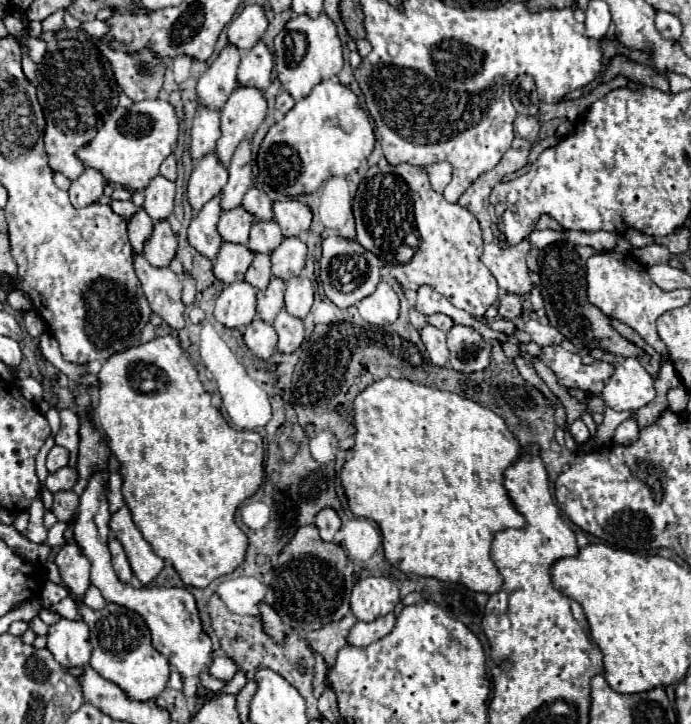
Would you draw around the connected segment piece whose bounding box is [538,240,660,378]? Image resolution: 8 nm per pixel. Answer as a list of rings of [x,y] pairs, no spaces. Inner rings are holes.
[[[566,240],[554,242],[546,248],[542,248],[542,252],[538,254],[538,266],[540,270],[540,290],[542,290],[542,298],[544,298],[544,308],[548,314],[548,320],[552,326],[558,326],[558,330],[562,330],[564,336],[568,336],[570,342],[574,342],[576,348],[602,348],[604,352],[610,354],[620,354],[620,356],[634,356],[640,360],[640,364],[646,368],[648,374],[652,374],[652,378],[658,378],[660,372],[660,358],[658,356],[648,356],[642,348],[634,346],[632,342],[628,342],[626,338],[622,338],[612,326],[610,320],[594,306],[588,302],[586,298],[586,258],[590,258],[596,250],[590,246],[576,246],[570,244]]]

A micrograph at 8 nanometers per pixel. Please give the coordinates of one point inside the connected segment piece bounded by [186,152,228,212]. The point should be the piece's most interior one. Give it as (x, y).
(207, 179)

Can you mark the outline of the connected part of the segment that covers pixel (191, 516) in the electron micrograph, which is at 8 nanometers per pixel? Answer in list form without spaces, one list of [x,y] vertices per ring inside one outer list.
[[[158,336],[146,344],[136,344],[130,346],[126,350],[120,350],[116,354],[112,354],[100,368],[98,372],[98,422],[108,438],[108,448],[112,452],[112,456],[120,462],[120,476],[122,476],[122,494],[124,494],[124,502],[132,512],[132,520],[138,526],[138,530],[142,532],[142,536],[150,542],[150,546],[154,548],[154,552],[160,558],[170,558],[176,572],[180,574],[180,578],[184,580],[184,584],[196,586],[196,588],[204,588],[208,586],[214,578],[230,574],[232,570],[236,570],[246,556],[246,548],[248,548],[248,538],[246,534],[238,528],[238,524],[234,522],[234,514],[236,508],[242,500],[250,498],[262,484],[264,478],[264,444],[260,434],[256,432],[248,432],[248,430],[234,430],[224,416],[220,414],[218,408],[214,408],[212,404],[212,396],[208,392],[204,392],[198,374],[194,370],[194,366],[190,364],[190,360],[184,356],[178,338],[174,336]]]

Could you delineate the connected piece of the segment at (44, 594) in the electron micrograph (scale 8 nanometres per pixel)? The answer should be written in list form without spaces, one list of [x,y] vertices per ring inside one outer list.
[[[44,582],[42,590],[40,590],[40,604],[44,608],[48,608],[50,604],[56,604],[56,602],[60,602],[66,596],[68,596],[68,590],[64,586],[58,586],[54,582]]]

